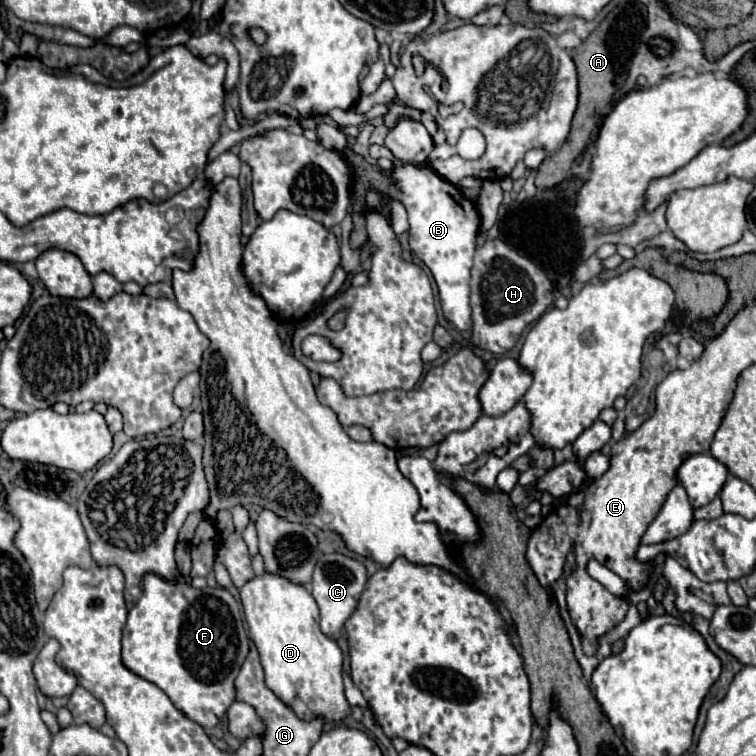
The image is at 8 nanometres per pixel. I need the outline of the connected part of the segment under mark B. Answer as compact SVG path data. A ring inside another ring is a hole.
M448 143L438 145L430 155L426 165L396 165L390 159L378 159L378 167L386 169L390 173L390 179L400 189L400 201L404 203L408 211L410 221L410 249L416 257L420 257L426 267L432 271L438 293L440 293L440 305L444 311L444 317L460 331L472 329L472 309L468 305L470 301L470 269L472 269L472 257L476 249L476 235L480 229L480 215L474 201L464 199L464 209L454 201L452 195L460 195L460 191L444 181L430 165L434 159L442 159L444 155L454 155L456 149Z

